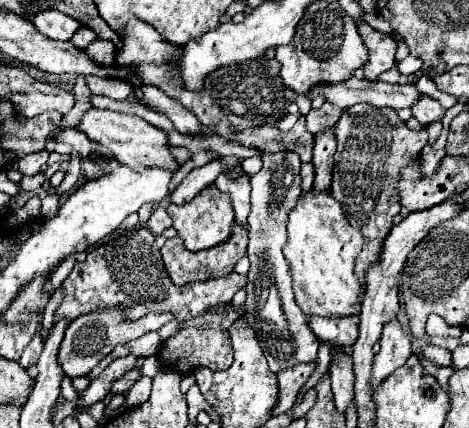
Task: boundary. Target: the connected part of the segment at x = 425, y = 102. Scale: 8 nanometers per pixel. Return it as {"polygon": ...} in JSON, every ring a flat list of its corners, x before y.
{"polygon":[[430,95,418,97,418,101,410,107,410,111,412,111,412,115,414,115,420,123,424,123,424,125,430,125,432,121,444,117,444,109,442,109,440,103,438,103,436,99,432,99]]}

